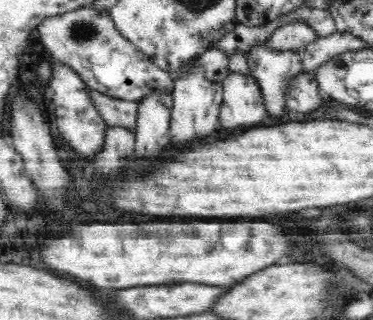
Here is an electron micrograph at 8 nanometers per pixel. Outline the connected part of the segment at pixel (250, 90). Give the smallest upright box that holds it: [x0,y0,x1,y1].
[220,73,265,133]

